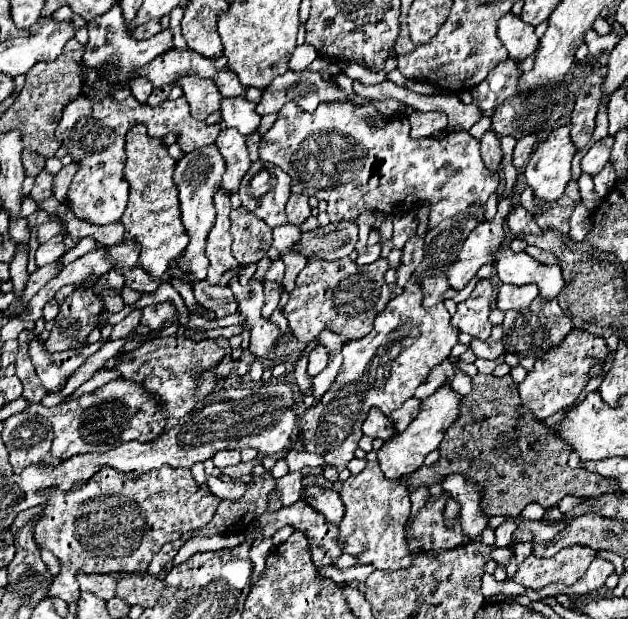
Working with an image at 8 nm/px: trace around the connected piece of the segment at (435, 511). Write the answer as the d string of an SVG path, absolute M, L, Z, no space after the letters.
M443 492L439 496L429 496L425 506L413 516L411 526L407 530L407 544L409 554L417 552L447 552L457 546L469 544L471 538L463 532L459 524L459 516L455 518L453 526L447 528L445 524L445 504L451 494Z

